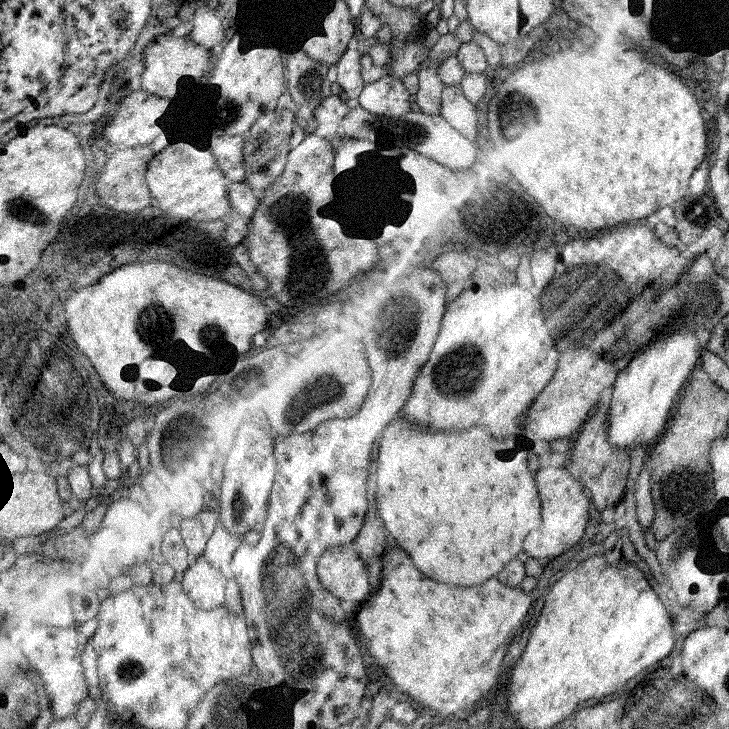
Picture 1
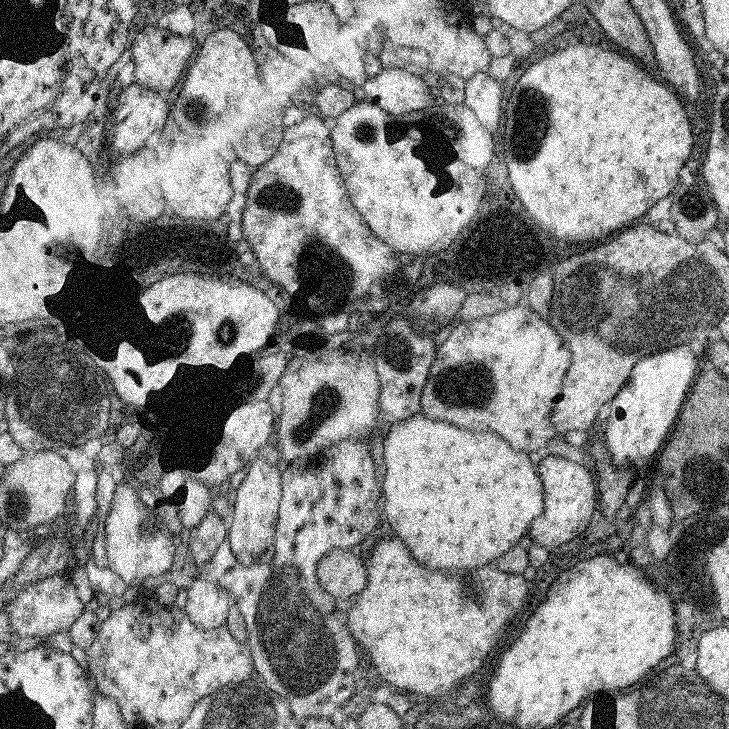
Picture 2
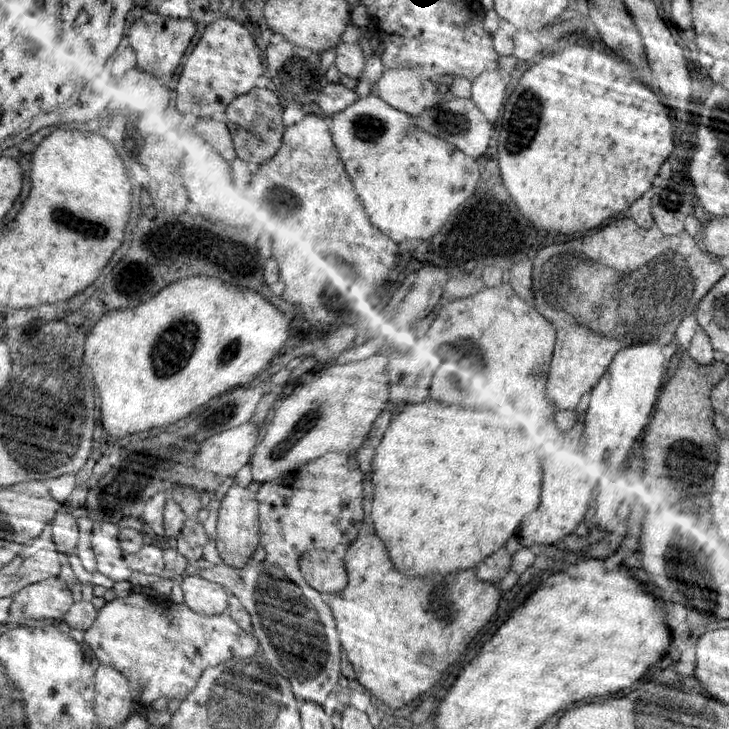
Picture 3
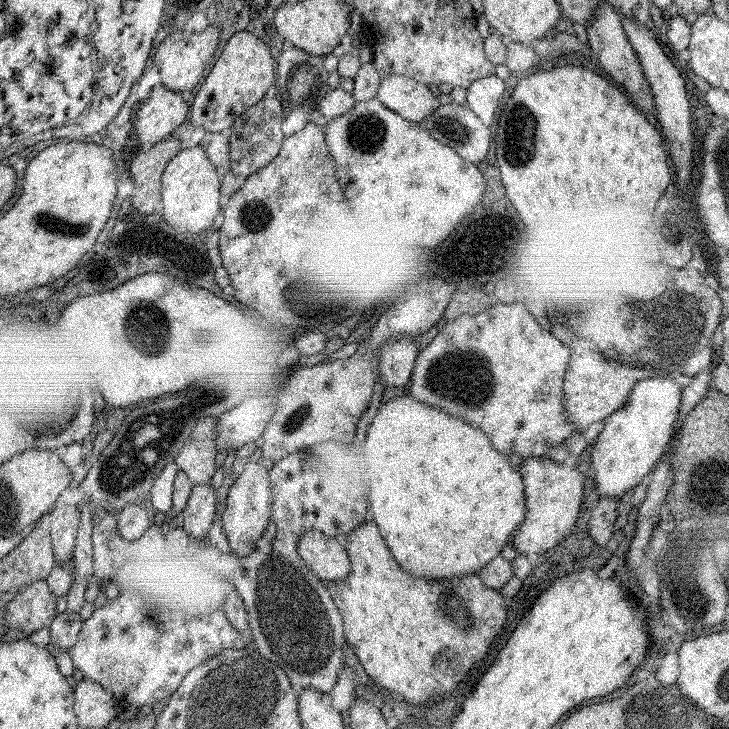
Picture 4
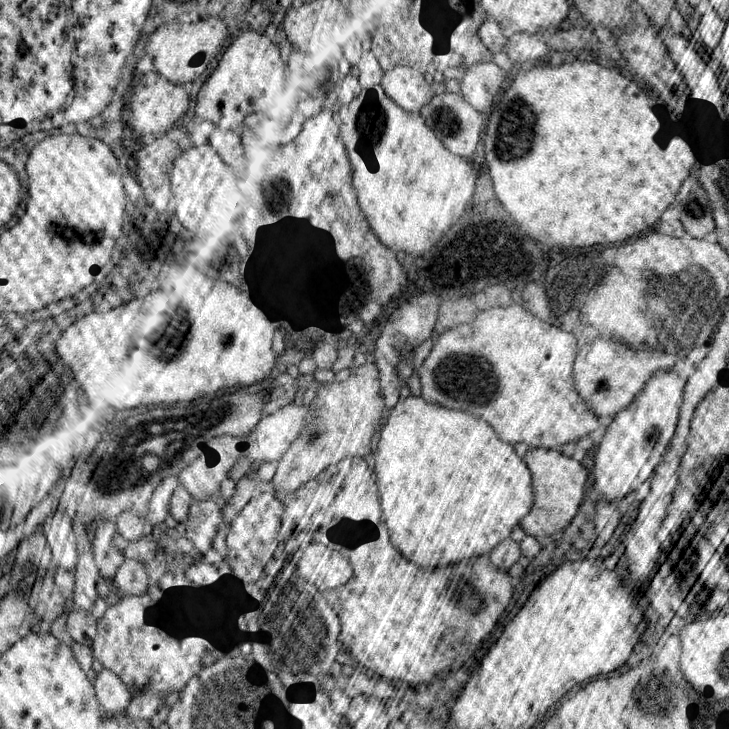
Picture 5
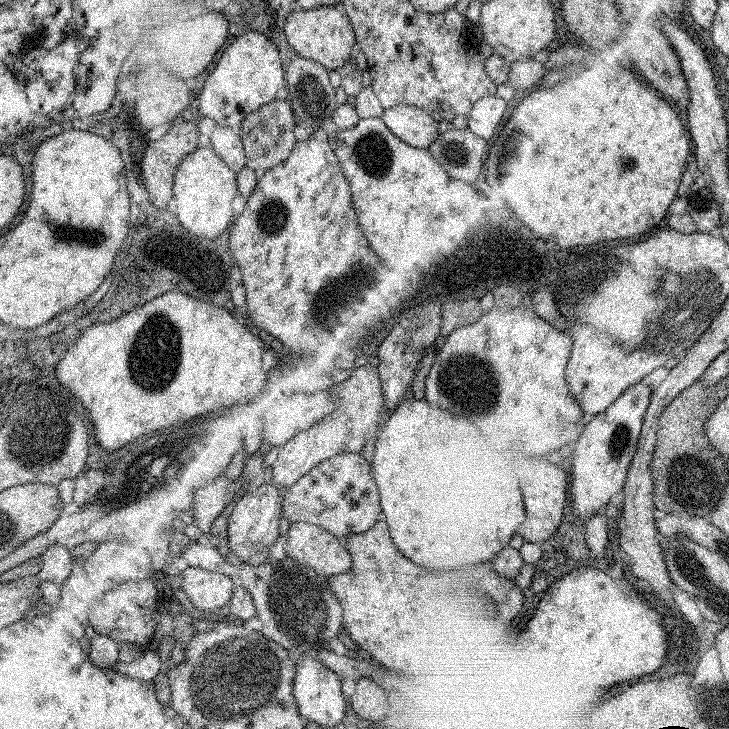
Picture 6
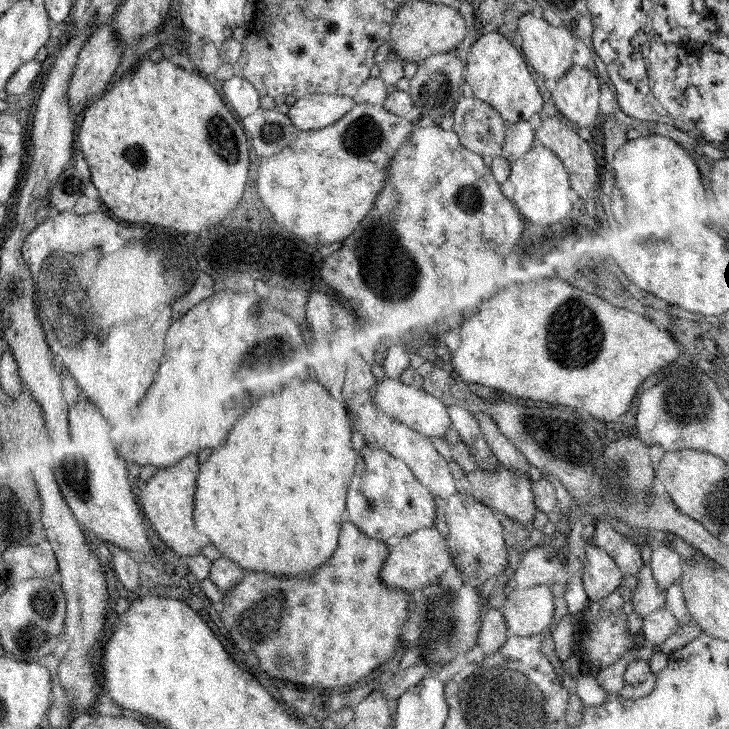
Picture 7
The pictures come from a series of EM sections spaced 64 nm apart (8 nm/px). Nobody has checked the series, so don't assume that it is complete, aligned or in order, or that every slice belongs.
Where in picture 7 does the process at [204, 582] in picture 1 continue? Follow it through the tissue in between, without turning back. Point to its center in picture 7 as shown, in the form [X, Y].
[526, 611]

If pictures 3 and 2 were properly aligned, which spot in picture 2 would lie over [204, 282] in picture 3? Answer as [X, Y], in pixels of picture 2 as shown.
[178, 278]

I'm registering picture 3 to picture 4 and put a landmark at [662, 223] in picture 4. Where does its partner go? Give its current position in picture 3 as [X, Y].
[660, 189]

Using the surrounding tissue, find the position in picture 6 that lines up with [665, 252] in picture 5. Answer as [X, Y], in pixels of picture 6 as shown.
[673, 249]

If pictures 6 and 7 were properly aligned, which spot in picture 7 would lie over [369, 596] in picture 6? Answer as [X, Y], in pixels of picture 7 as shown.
[365, 609]

